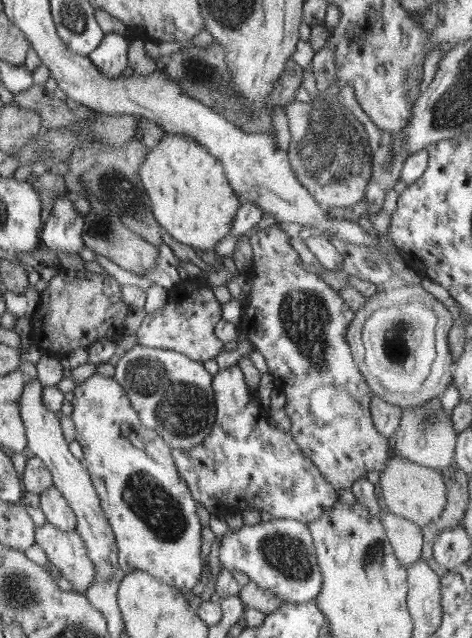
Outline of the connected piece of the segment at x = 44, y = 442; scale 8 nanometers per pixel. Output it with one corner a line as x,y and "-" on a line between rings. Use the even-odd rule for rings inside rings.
27,379
20,397
20,418
25,426
27,446
48,467
53,478
53,485
66,498
76,517
75,530
86,545
88,558
95,568
97,580
111,580
120,575
118,547
112,527
101,507
100,499
92,484
88,469
83,461
70,452
69,444
62,435
58,416
48,410
42,402
43,384
38,379

